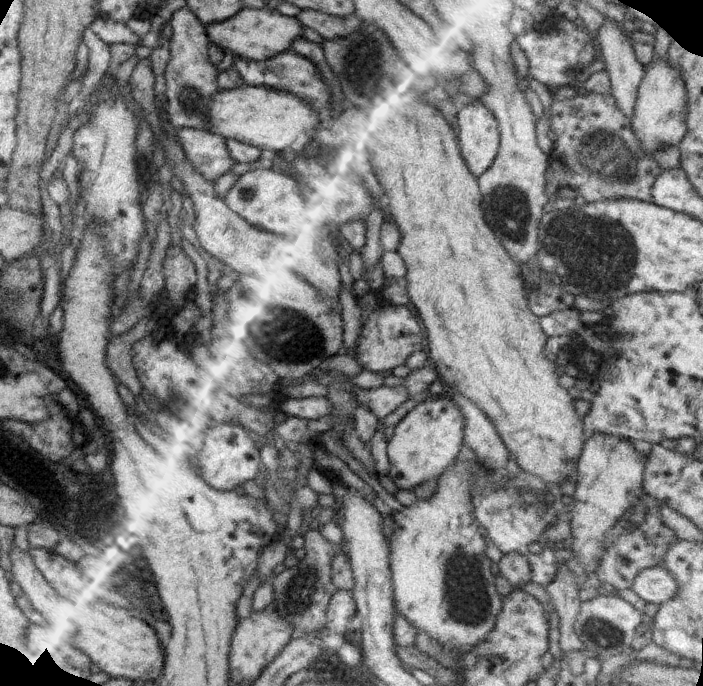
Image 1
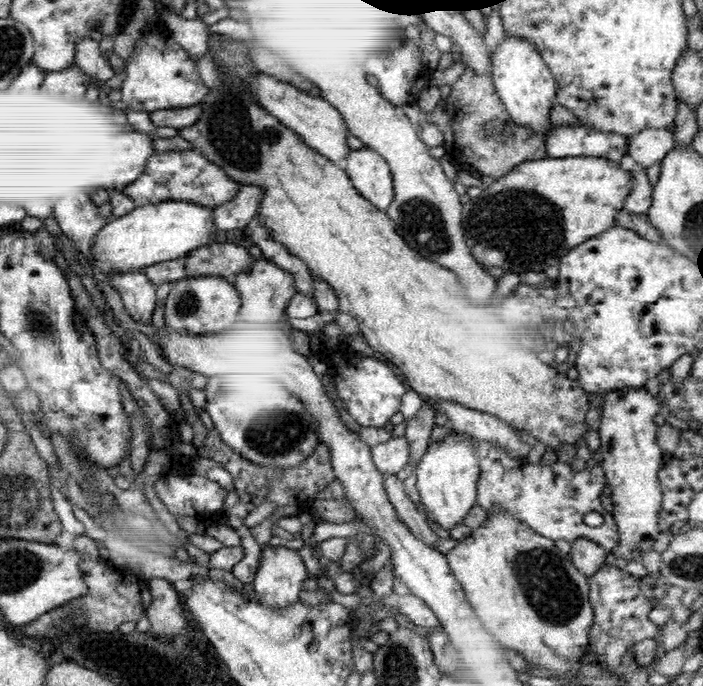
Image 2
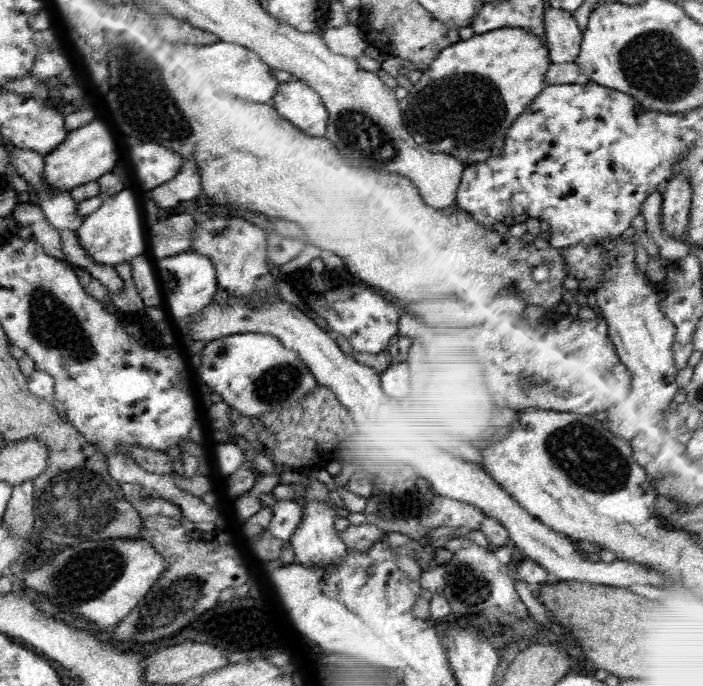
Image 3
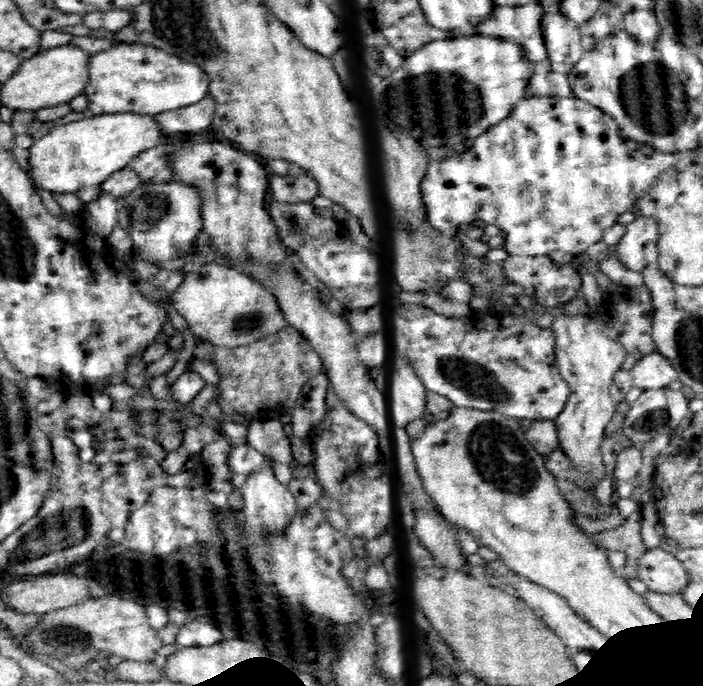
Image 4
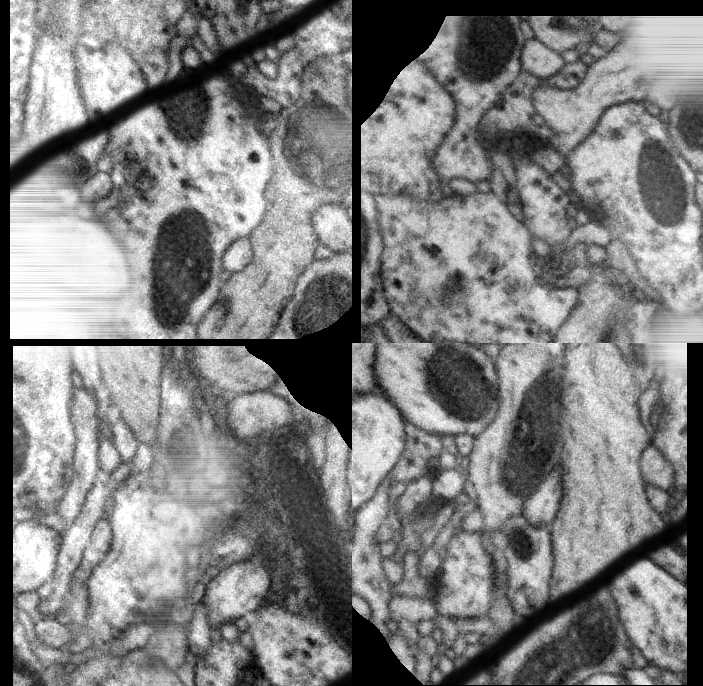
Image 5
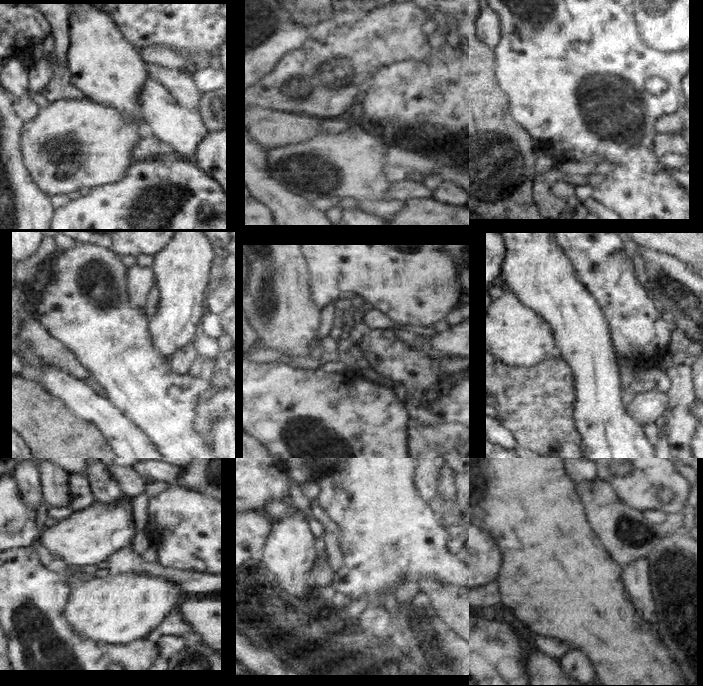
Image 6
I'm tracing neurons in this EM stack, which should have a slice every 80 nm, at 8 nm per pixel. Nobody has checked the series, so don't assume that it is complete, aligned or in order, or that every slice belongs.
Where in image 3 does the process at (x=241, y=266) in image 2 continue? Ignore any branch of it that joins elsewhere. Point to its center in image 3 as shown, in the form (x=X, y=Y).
(x=170, y=237)

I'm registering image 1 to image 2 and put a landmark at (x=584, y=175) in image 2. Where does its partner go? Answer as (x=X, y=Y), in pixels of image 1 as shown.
(x=672, y=231)

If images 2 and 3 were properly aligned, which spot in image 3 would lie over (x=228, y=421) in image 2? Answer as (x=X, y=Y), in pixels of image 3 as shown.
(x=232, y=385)

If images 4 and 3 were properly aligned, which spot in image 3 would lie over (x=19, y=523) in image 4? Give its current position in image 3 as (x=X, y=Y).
(x=129, y=604)

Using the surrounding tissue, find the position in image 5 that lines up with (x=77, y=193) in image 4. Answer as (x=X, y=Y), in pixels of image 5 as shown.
(x=98, y=227)

